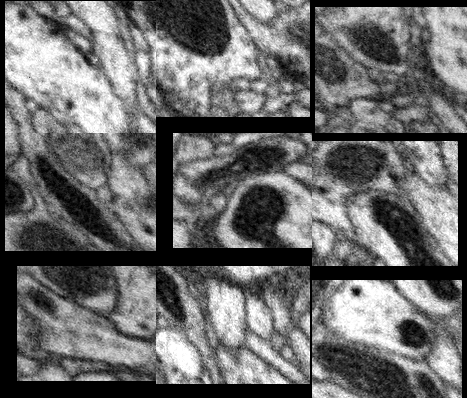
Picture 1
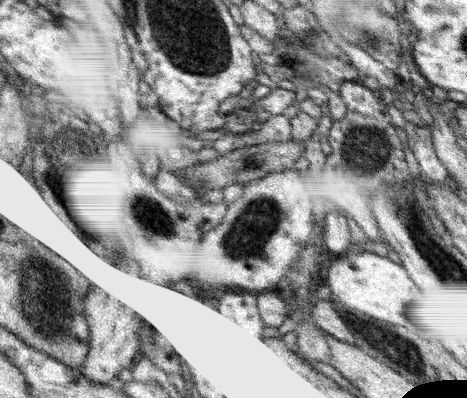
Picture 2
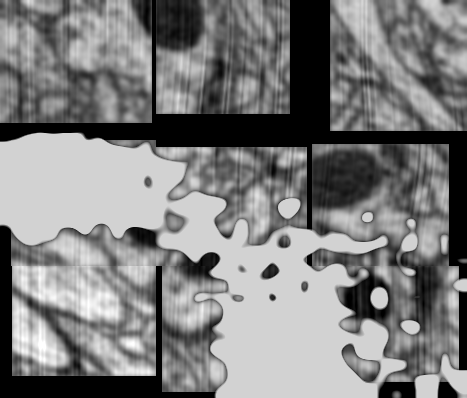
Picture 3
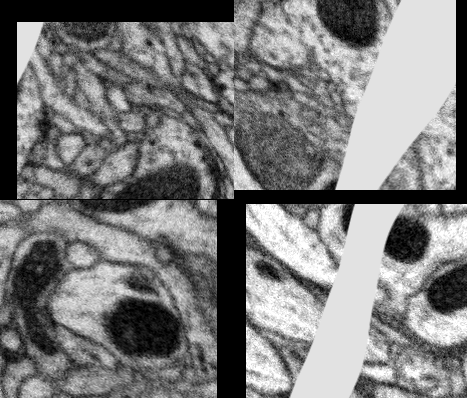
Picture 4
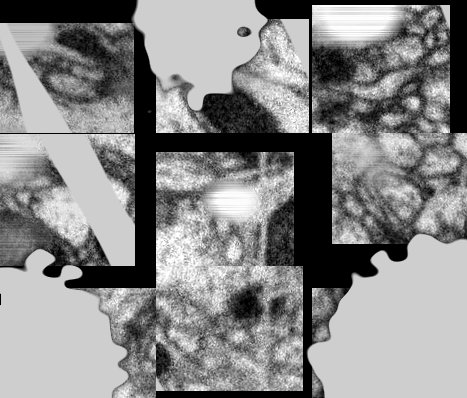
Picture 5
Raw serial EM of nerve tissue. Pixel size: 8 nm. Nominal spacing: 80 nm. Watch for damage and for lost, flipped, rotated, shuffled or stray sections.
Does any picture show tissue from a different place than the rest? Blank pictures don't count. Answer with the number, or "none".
5

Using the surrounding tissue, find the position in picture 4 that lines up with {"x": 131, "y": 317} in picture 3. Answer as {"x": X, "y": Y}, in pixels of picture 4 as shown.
{"x": 385, "y": 349}

